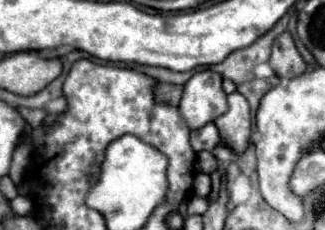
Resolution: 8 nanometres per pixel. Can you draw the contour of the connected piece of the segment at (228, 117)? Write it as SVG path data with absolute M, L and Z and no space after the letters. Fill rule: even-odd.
M241 93L227 95L229 109L215 119L215 125L221 133L221 143L233 149L235 153L243 153L247 149L247 141L251 135L251 113L249 103Z

